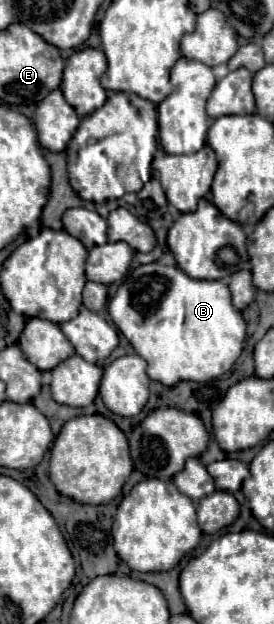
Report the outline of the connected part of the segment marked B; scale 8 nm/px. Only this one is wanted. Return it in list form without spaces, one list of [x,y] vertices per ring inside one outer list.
[[[158,262],[138,266],[120,284],[116,296],[108,304],[112,322],[134,346],[148,368],[148,376],[164,386],[176,386],[178,382],[208,382],[226,374],[240,358],[246,338],[246,322],[242,314],[232,306],[230,290],[220,280],[194,280],[186,276],[178,266],[164,266]]]

